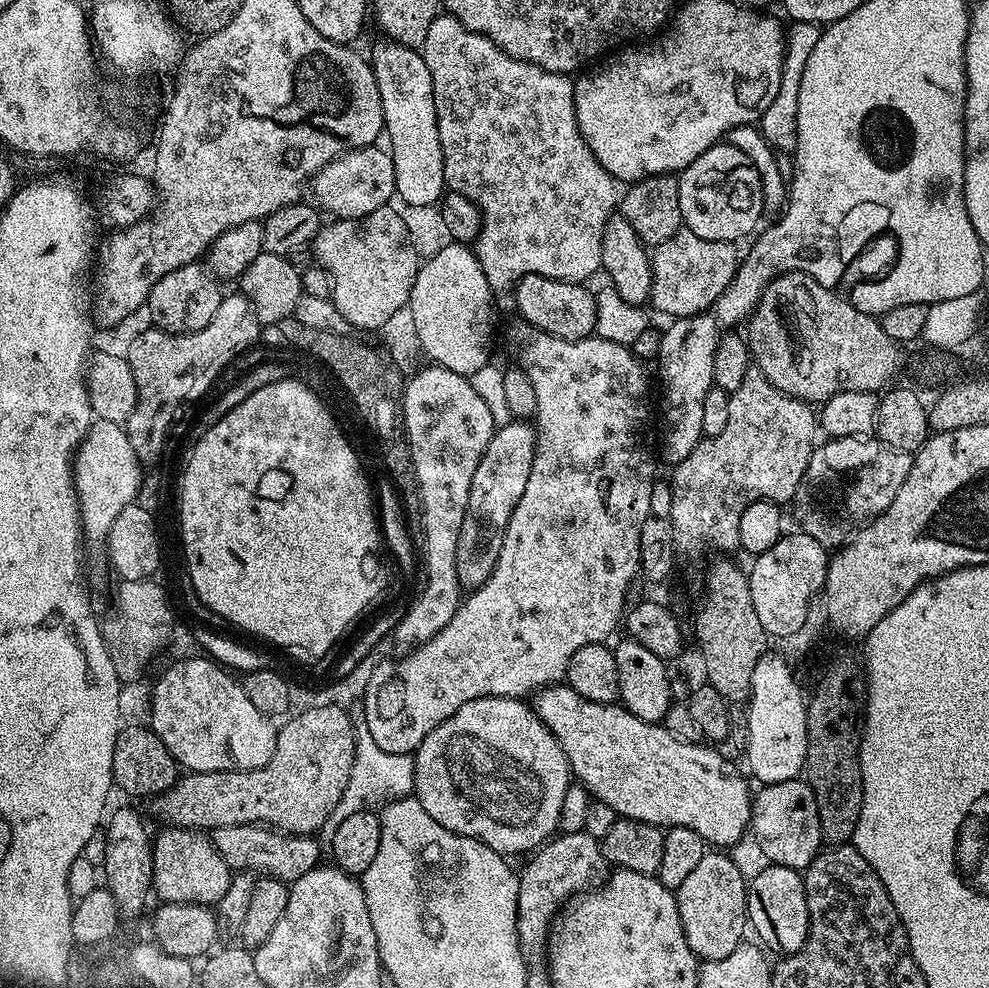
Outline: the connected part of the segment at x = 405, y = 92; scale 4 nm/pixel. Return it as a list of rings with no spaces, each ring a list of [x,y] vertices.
[[[381,39],[381,44],[372,48],[370,63],[372,73],[378,82],[378,94],[382,98],[384,134],[391,145],[388,151],[394,162],[395,188],[404,202],[412,206],[437,205],[446,185],[444,182],[444,155],[441,150],[441,140],[438,138],[437,112],[434,110],[434,86],[430,82],[430,70],[426,70],[423,55],[415,48],[404,44],[396,44],[393,40]]]

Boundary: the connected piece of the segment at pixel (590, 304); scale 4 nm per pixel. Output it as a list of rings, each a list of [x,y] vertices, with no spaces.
[[[526,274],[514,286],[516,308],[528,324],[538,326],[563,340],[586,340],[596,330],[596,297],[580,282],[555,280],[542,274]]]

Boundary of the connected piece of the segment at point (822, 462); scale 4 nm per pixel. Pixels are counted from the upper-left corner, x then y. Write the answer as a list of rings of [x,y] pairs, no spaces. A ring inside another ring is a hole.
[[[837,436],[827,442],[825,448],[812,449],[794,505],[799,531],[814,538],[822,547],[836,550],[894,502],[894,494],[902,490],[902,482],[906,482],[906,474],[910,474],[913,453],[894,450],[879,438]]]

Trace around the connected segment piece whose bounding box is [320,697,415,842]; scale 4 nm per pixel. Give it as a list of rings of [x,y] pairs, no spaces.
[[[351,697],[349,701],[346,711],[351,718],[355,734],[355,758],[351,764],[350,778],[347,779],[343,796],[321,828],[321,839],[326,842],[331,841],[338,827],[342,826],[342,822],[346,822],[346,818],[367,809],[372,805],[370,803],[378,800],[384,802],[389,799],[399,799],[409,795],[415,789],[415,759],[410,754],[396,755],[382,750],[375,742],[366,723],[363,697]]]

